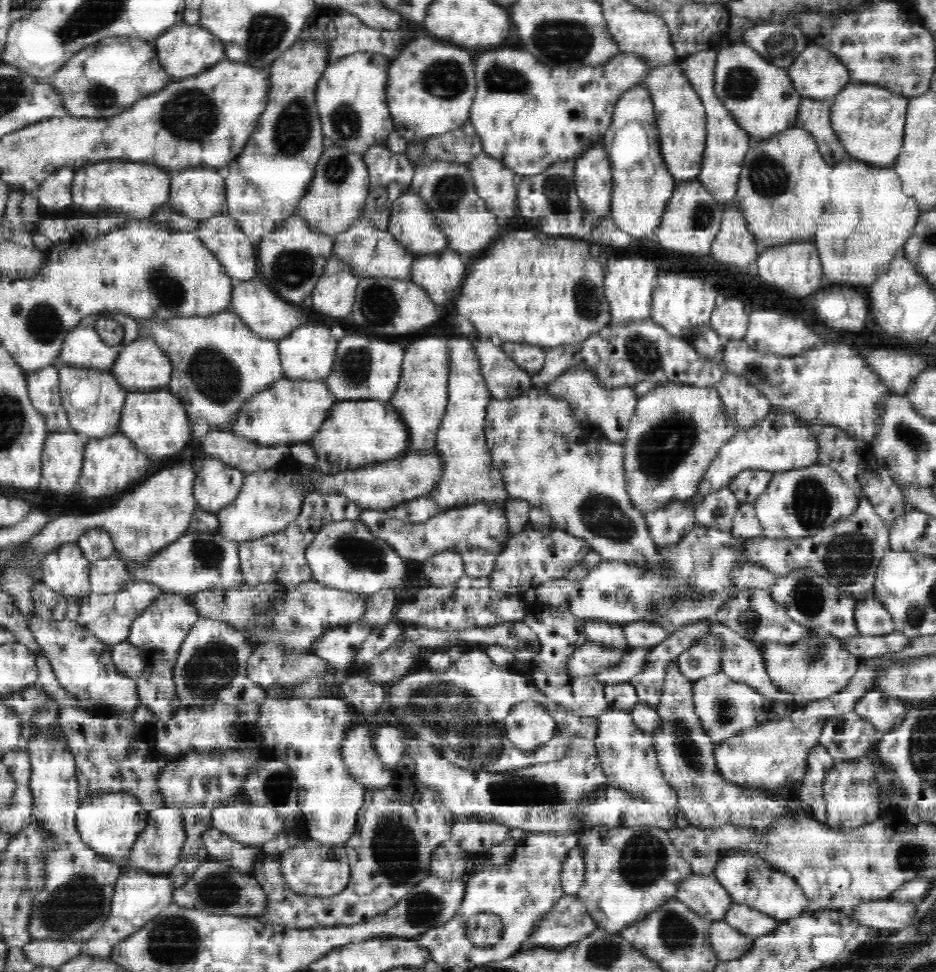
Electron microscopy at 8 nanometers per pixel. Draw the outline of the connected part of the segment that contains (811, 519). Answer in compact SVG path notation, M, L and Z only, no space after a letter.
M816 463L804 468L776 471L769 485L753 502L756 518L766 538L806 538L840 519L850 518L859 503L851 485L829 466Z

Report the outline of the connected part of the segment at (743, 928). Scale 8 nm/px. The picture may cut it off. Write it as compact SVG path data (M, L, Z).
M732 904L724 916L724 921L746 936L758 938L780 928L782 921L767 916L745 905Z

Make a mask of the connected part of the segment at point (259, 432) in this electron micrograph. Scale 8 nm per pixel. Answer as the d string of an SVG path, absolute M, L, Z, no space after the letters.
M282 378L260 391L240 412L240 416L228 428L246 439L266 446L292 445L308 442L319 432L330 416L331 408L338 401L324 380L290 380Z

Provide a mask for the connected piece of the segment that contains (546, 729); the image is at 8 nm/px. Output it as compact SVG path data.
M520 704L505 718L508 740L512 740L517 747L533 750L547 743L557 727L554 716L540 704Z

